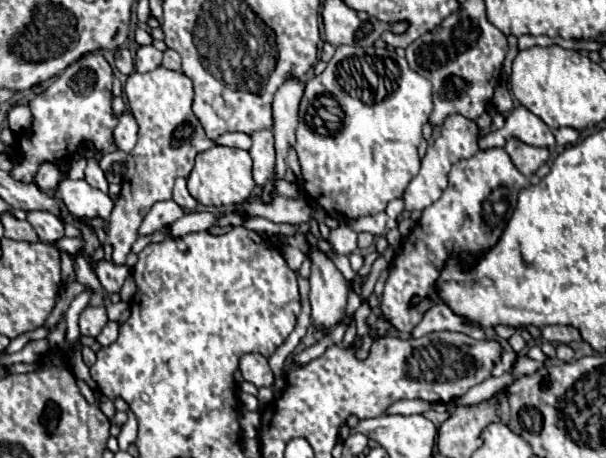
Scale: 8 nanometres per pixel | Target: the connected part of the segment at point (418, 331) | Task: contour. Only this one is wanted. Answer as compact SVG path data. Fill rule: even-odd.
M434 305L428 309L430 311L430 317L424 317L416 329L412 331L412 337L422 337L426 333L432 333L432 331L460 331L460 333L468 333L470 337L482 341L486 338L484 331L472 323L468 323L466 319L458 317L450 307L446 305Z

